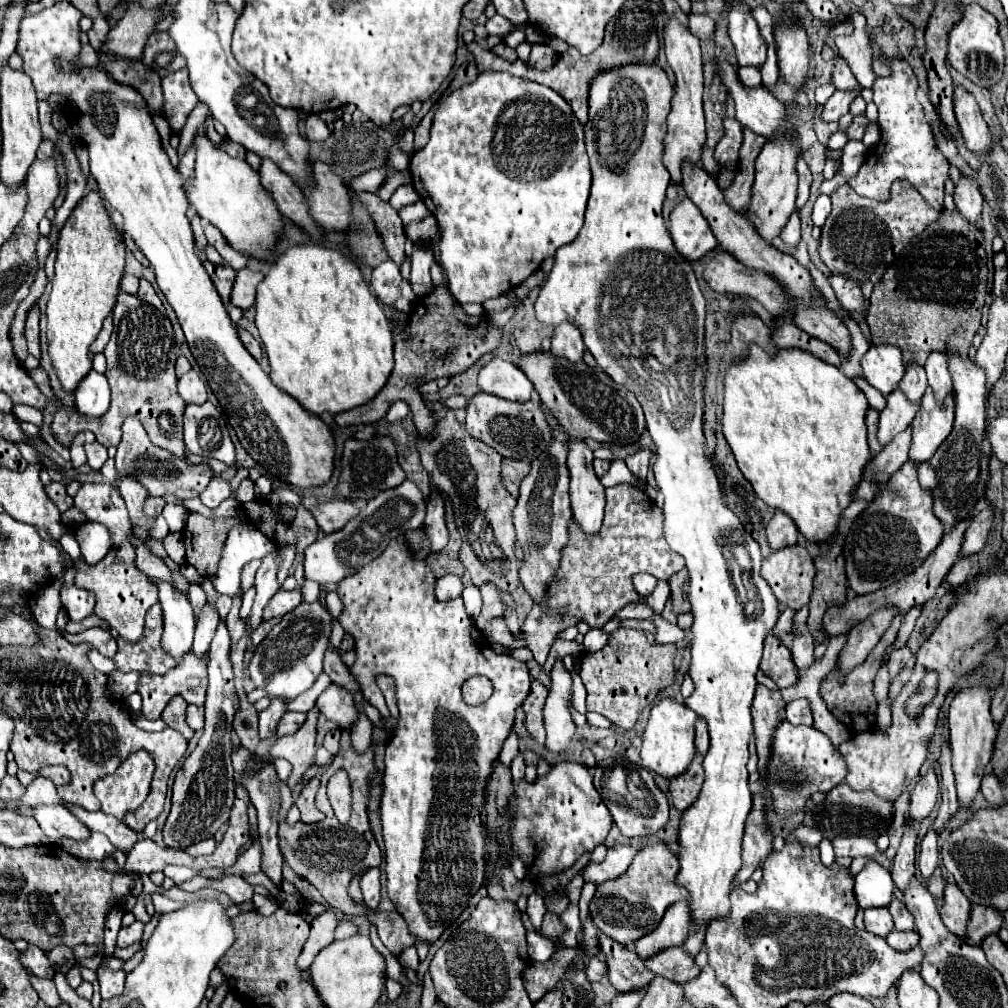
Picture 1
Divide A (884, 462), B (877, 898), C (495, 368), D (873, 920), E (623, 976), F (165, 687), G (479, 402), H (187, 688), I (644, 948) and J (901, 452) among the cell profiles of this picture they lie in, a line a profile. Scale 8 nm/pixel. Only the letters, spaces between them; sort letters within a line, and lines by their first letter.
A J
B
C
D
E
F H
G
I

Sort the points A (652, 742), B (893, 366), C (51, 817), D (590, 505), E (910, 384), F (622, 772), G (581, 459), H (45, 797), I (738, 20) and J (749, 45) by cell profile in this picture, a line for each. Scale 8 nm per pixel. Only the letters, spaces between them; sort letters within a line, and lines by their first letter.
A
B
C
D G
E
F
H
I J

